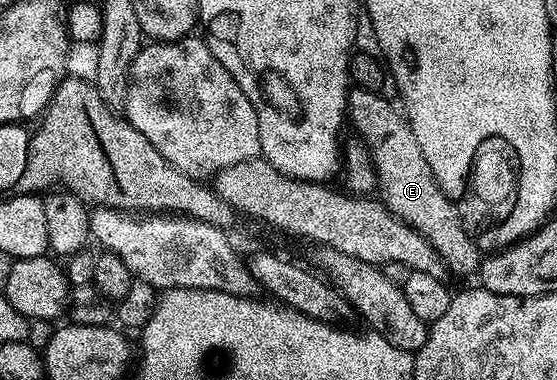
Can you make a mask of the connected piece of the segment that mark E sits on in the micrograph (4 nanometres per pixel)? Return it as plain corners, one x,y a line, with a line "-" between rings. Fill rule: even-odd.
351,86
346,97
346,115
348,123
358,130
361,142
370,151
370,156
374,161
374,171
378,174
379,186
381,190
386,190
384,202
390,212
412,229
419,231
423,237
430,242
432,247
440,253
449,270
458,273
477,272
480,267
480,247
472,236
466,232
466,227
462,224
462,215
458,212
459,204
450,199
440,189
432,169
428,169
428,161
424,161
424,152
420,149
420,144
416,142
416,133
412,133
409,123
406,122
405,114
397,106
390,104
391,100
384,95
377,95
363,87

